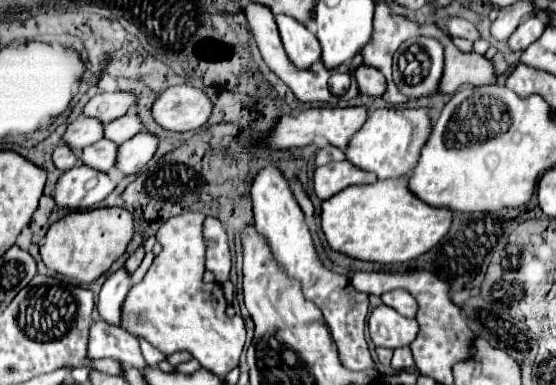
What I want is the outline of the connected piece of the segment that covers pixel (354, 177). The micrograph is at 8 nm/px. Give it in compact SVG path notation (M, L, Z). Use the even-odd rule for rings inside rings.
M331 162L325 166L319 166L313 174L313 192L317 198L325 200L333 194L341 192L347 186L353 184L373 184L377 182L375 174L369 174L365 170L357 170L351 162Z

